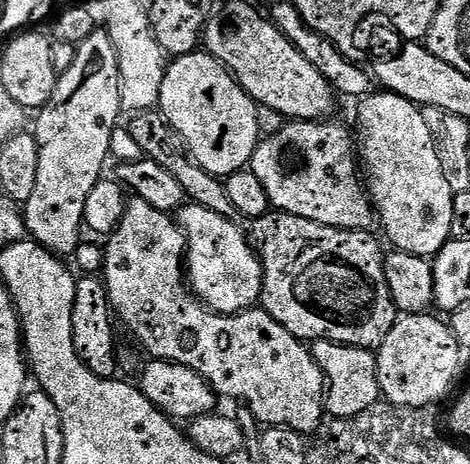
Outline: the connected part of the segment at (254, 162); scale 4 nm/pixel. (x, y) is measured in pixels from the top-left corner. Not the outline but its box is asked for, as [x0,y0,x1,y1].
[250,119,374,231]

